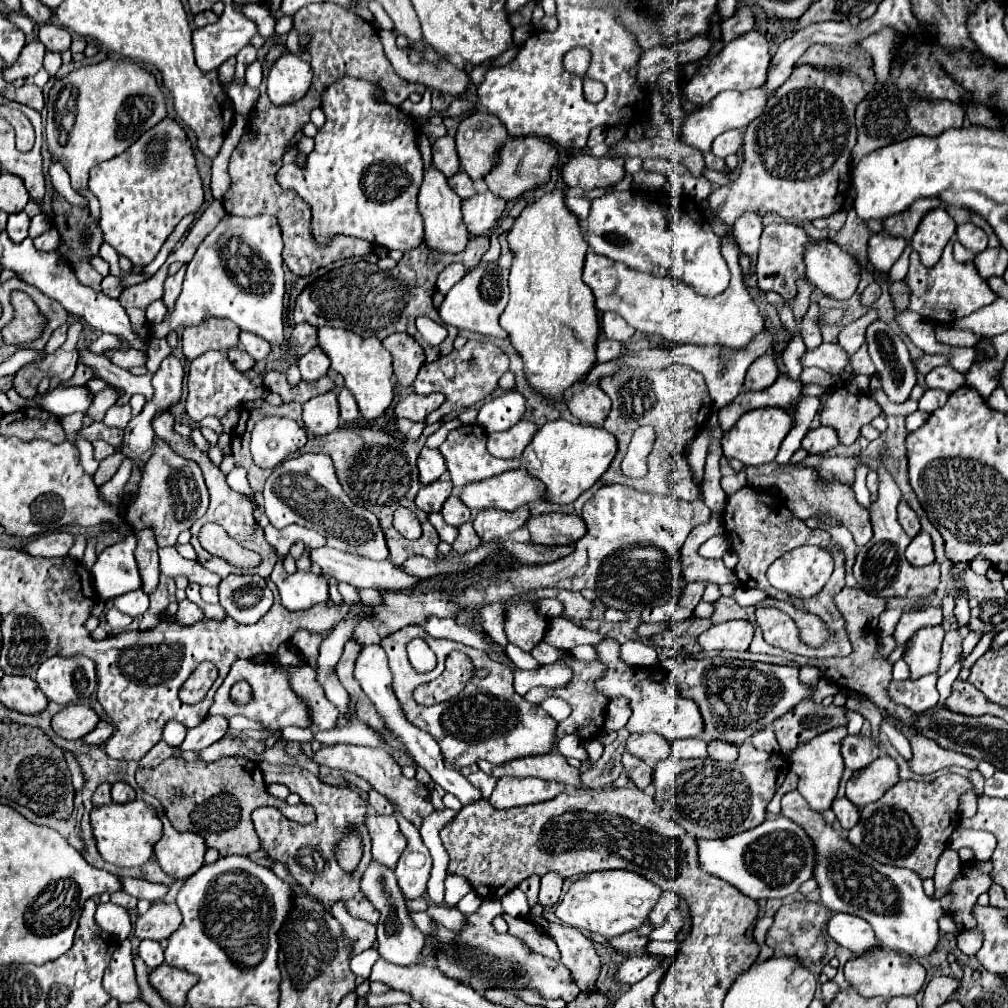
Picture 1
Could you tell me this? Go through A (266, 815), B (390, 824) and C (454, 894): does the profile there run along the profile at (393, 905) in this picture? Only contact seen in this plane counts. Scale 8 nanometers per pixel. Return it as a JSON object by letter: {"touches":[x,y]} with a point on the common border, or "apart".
{"A":{"touches":[367,897]},"B":{"touches":[382,865]},"C":"apart"}

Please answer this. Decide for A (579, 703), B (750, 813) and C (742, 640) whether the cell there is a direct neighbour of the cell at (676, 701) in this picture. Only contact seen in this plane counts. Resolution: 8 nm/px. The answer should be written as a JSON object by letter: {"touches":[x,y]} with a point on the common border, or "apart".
{"A":{"touches":[600,678]},"B":{"touches":[653,732]},"C":"apart"}

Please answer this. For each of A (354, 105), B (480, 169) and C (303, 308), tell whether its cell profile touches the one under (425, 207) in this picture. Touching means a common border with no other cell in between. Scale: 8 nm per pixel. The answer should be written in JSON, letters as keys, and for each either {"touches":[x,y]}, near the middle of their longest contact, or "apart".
{"A":{"touches":[417,205]},"B":"apart","C":{"touches":[460,250]}}

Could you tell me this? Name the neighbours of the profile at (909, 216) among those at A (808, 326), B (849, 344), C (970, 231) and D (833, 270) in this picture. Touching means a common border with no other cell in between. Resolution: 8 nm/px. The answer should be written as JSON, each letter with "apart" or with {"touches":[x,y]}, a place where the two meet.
{"A":"apart","B":"apart","C":"apart","D":"apart"}

